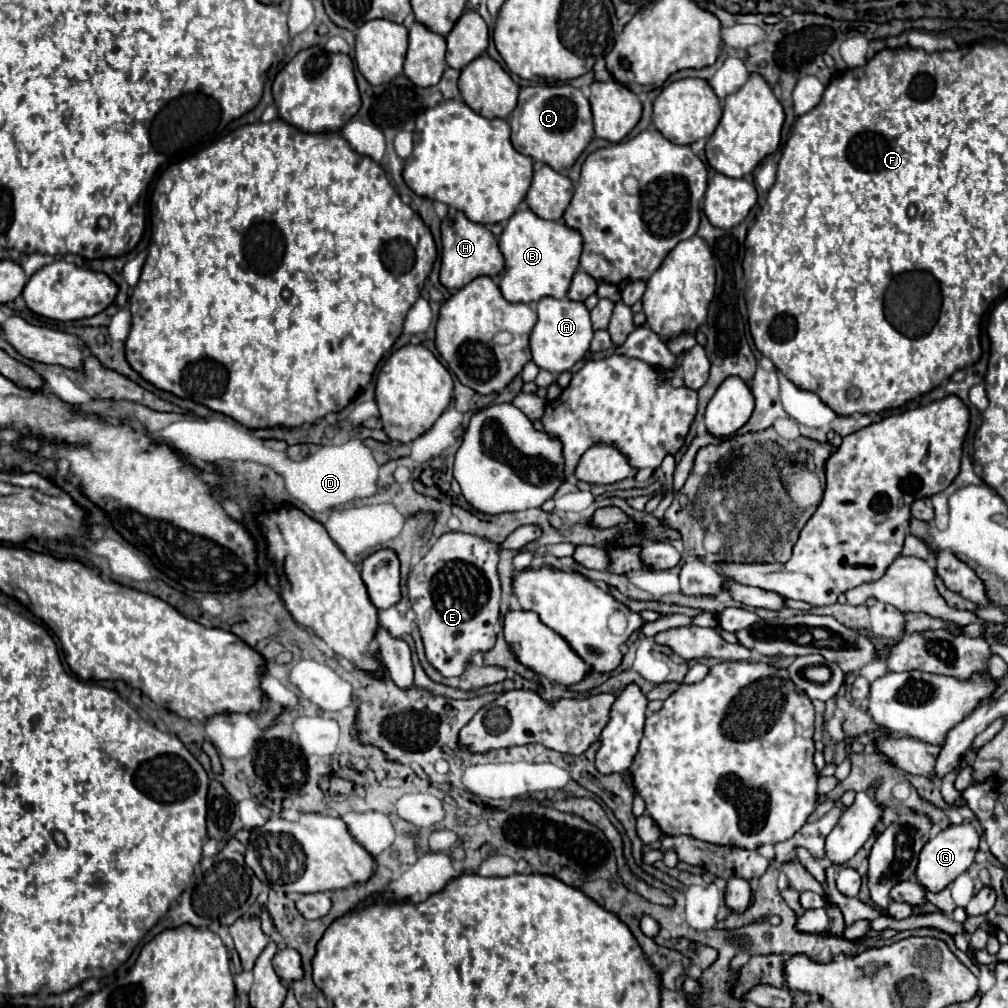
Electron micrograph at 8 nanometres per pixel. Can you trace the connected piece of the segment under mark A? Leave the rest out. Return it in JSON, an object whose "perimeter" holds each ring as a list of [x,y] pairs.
{"perimeter":[[[542,297],[538,301],[538,321],[530,333],[532,361],[540,369],[550,371],[552,375],[572,369],[588,353],[592,333],[594,333],[594,329],[590,323],[590,311],[584,307],[582,301],[572,301],[568,297],[564,297],[564,299]]]}

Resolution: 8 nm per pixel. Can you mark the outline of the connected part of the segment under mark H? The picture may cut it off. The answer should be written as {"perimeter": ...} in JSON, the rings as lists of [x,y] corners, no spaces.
{"perimeter":[[[454,207],[448,209],[448,215],[442,219],[442,269],[440,283],[448,289],[460,289],[480,275],[498,275],[504,269],[504,257],[498,249],[498,241],[480,223],[472,223],[466,215]]]}

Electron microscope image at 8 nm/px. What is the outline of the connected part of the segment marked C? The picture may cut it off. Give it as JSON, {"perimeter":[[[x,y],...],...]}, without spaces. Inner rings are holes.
{"perimeter":[[[568,83],[528,85],[520,89],[518,105],[510,113],[508,123],[512,127],[512,145],[518,153],[542,161],[560,173],[566,173],[574,165],[594,137],[590,103],[580,89]]]}

